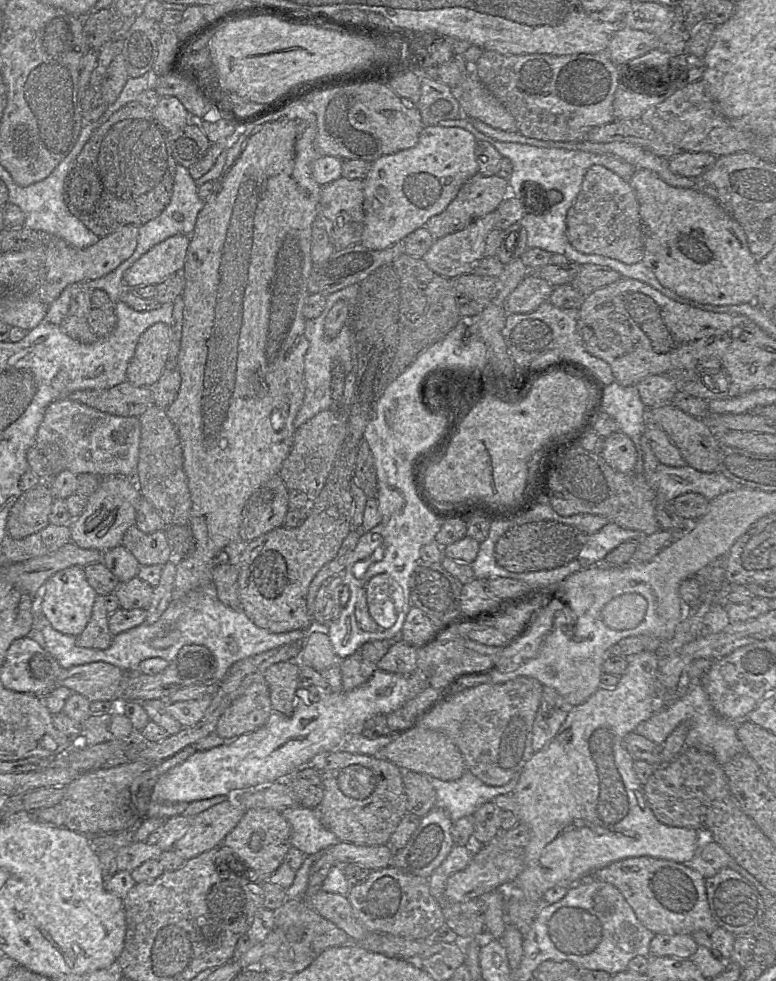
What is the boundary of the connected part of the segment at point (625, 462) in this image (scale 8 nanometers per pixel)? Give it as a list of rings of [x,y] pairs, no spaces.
[[[621,431],[604,439],[604,447],[600,455],[616,471],[622,473],[634,471],[637,451],[633,441]]]

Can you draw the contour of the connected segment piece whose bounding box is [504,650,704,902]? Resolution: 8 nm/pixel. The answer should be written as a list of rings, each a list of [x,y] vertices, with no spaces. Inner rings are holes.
[[[653,650],[628,659],[627,669],[616,688],[599,688],[584,703],[572,707],[553,739],[535,752],[520,771],[511,795],[518,806],[520,822],[530,829],[530,840],[523,852],[524,868],[514,882],[504,888],[504,901],[509,893],[522,893],[526,900],[540,902],[549,888],[556,885],[569,887],[587,879],[594,871],[627,858],[649,856],[685,864],[704,839],[704,835],[693,828],[660,823],[647,804],[643,785],[635,774],[635,761],[624,748],[623,739],[657,710],[660,659]]]

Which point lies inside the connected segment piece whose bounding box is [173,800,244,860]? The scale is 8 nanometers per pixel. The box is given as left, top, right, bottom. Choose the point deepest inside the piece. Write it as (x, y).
(207, 830)

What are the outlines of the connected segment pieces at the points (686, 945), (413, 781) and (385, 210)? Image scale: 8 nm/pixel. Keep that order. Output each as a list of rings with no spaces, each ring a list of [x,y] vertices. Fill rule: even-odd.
[[[655,935],[650,942],[650,954],[674,959],[690,959],[698,949],[691,935]]]
[[[404,771],[403,784],[407,797],[407,814],[422,818],[436,807],[436,791],[427,776]]]
[[[425,126],[417,144],[371,163],[364,182],[364,230],[360,244],[384,250],[443,212],[462,185],[478,173],[475,157],[477,139],[458,127]]]

